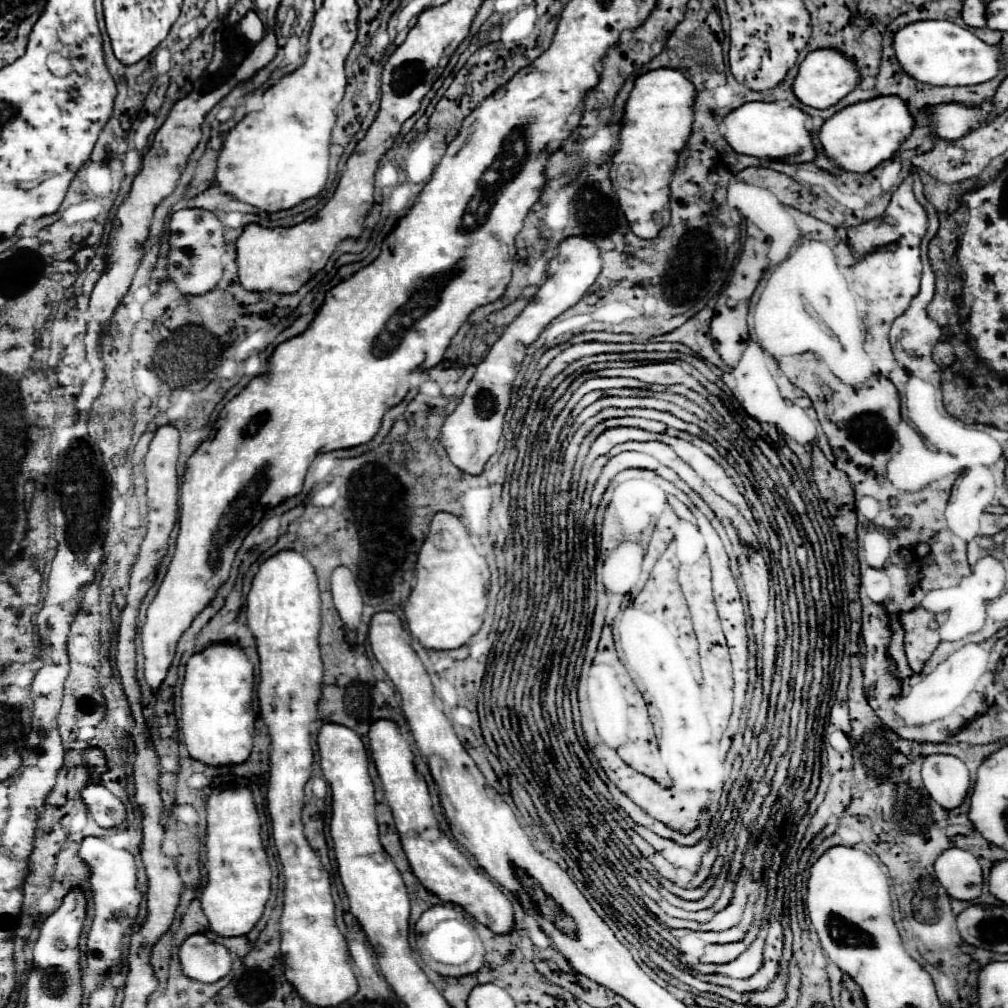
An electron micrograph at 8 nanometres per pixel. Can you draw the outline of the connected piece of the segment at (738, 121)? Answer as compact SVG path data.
M753 101L725 115L723 137L737 153L743 155L753 155L757 159L779 159L779 161L789 161L791 155L797 155L797 159L791 159L791 163L805 163L815 157L815 147L811 143L809 131L805 129L805 119L807 115L797 107L783 103Z

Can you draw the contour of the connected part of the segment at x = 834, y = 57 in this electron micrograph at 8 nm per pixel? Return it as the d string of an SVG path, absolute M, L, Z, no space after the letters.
M817 49L805 57L805 61L799 65L799 73L791 85L793 95L809 107L815 109L827 109L835 105L839 99L843 99L855 85L859 83L859 73L855 69L855 61L845 57L839 51L833 49Z

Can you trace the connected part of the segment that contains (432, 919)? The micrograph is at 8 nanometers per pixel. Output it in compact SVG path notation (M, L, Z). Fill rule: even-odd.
M435 905L423 913L423 917L417 923L417 931L429 933L437 923L445 919L463 919L463 913L457 911L453 905Z

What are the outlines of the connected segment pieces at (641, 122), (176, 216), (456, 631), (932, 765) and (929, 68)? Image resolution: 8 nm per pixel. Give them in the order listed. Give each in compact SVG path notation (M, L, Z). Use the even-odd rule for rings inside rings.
M655 69L641 75L629 93L619 131L619 149L613 153L611 181L619 205L641 239L655 239L669 223L669 181L677 165L677 153L689 139L693 125L695 87L677 69Z
M183 209L173 213L169 221L169 247L167 269L183 295L203 295L217 287L223 277L221 257L225 253L225 239L223 225L211 211Z
M437 513L429 535L421 545L415 587L405 605L405 619L411 635L429 651L459 649L483 625L489 591L489 567L471 545L463 523L451 513Z
M933 755L923 761L921 769L923 785L927 793L947 809L959 807L969 791L969 771L959 757Z
M915 21L905 25L895 33L893 49L897 55L897 61L909 77L915 81L937 85L937 87L957 87L957 85L977 85L993 79L999 71L999 51L987 43L983 43L979 37L975 37L969 29L963 29L951 21Z

